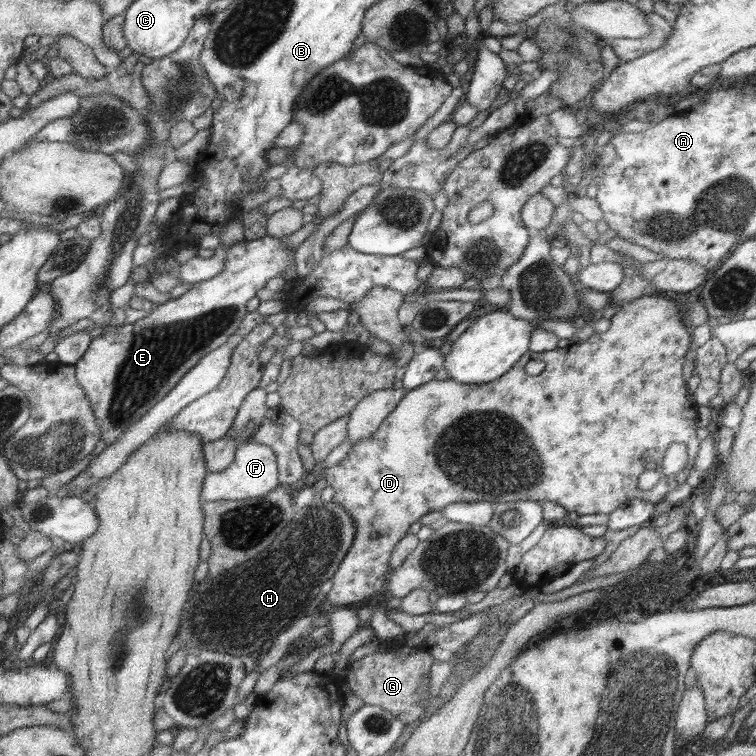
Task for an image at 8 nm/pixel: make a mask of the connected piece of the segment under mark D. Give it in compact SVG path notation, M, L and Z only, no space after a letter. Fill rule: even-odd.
M658 294L641 296L635 300L623 303L623 305L616 308L609 322L611 324L608 327L609 330L606 330L603 334L593 333L593 336L587 338L583 344L569 343L569 348L555 347L553 350L541 352L531 352L528 350L525 354L521 355L521 358L505 374L491 382L485 384L460 384L449 378L444 380L435 380L433 378L430 382L407 391L373 434L363 438L363 440L359 440L359 442L352 443L351 448L342 460L323 471L322 476L325 478L326 484L334 489L332 500L337 504L341 504L355 520L353 542L351 542L345 558L341 560L337 570L333 573L333 577L330 579L333 585L327 593L327 600L329 600L332 606L345 607L345 605L355 604L359 600L365 602L365 599L369 599L369 596L374 596L381 592L385 587L387 575L390 572L389 556L391 556L391 551L397 542L401 540L401 537L406 535L408 528L417 526L419 518L423 514L427 514L427 512L434 510L441 512L443 507L452 502L463 502L465 500L465 496L463 496L465 490L469 490L471 494L481 494L481 496L473 496L473 500L485 500L485 502L505 502L505 500L507 502L517 502L517 500L540 502L549 500L549 502L556 502L566 511L582 515L609 514L620 504L623 504L625 500L629 500L629 498L641 498L645 502L657 504L658 501L662 501L663 496L669 490L673 490L676 486L685 482L687 474L691 472L691 468L694 466L700 442L695 432L698 427L698 406L693 404L691 396L687 394L687 388L685 388L685 382L683 382L683 376L681 376L681 366L685 362L685 352L692 347L691 334L687 331L689 326L686 324L685 319L681 318L675 300L669 298L669 296L658 296ZM536 358L545 362L545 370L541 374L537 374L537 376L527 376L523 368L525 368L525 364L529 360L535 360ZM676 442L683 443L687 447L688 456L685 466L677 474L664 476L661 473L659 480L652 489L641 490L637 488L637 477L639 474L643 470L661 470L661 461L663 461L663 455L665 455L667 447L671 443Z

